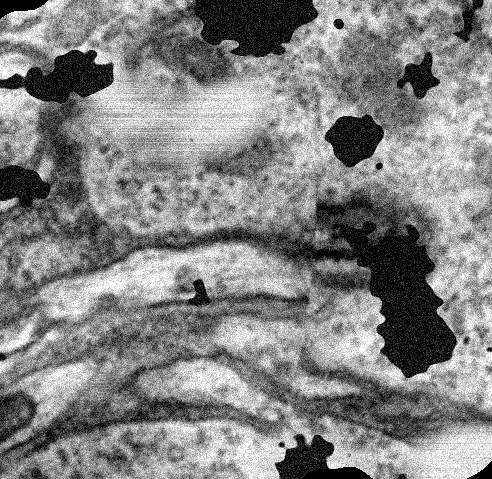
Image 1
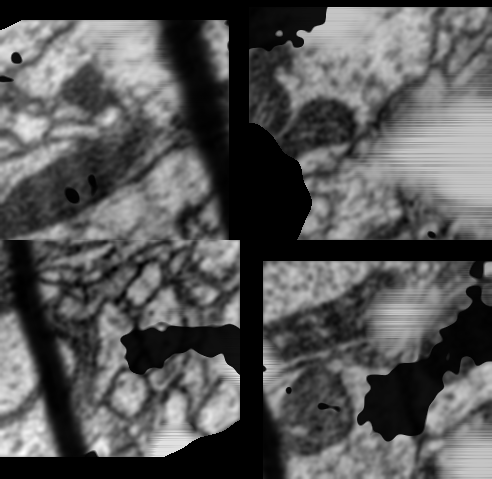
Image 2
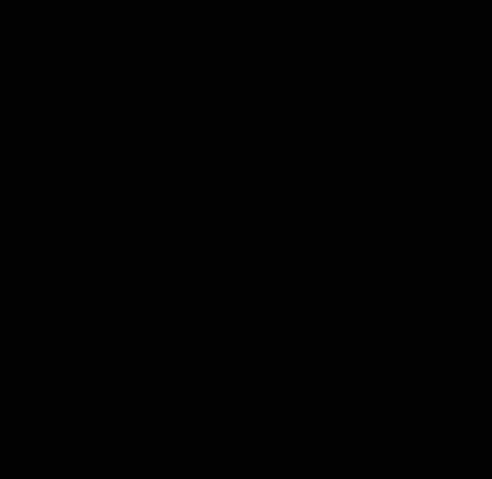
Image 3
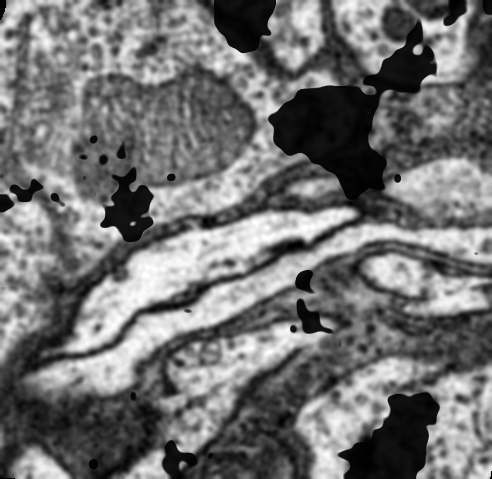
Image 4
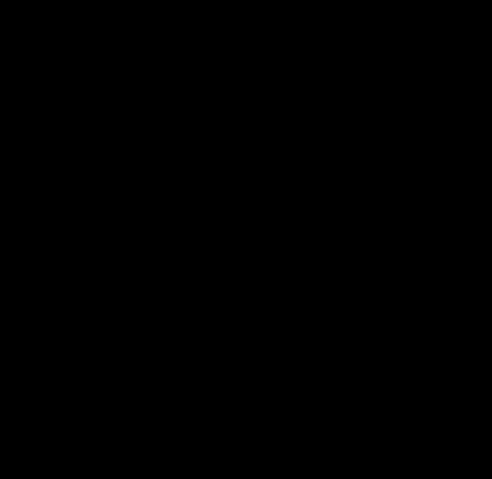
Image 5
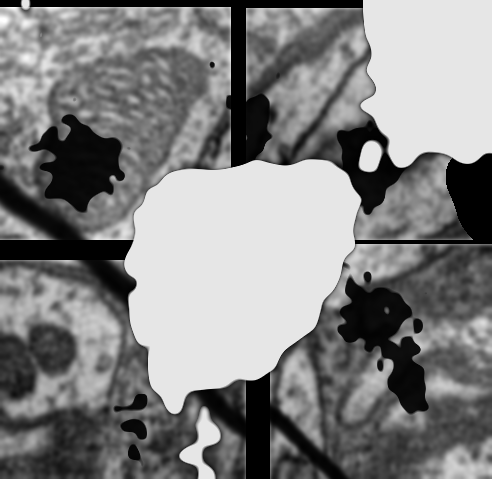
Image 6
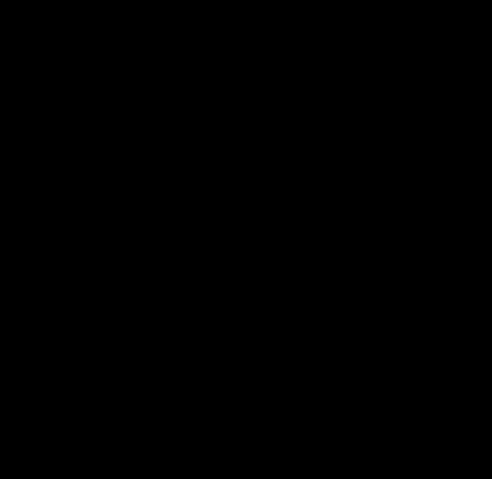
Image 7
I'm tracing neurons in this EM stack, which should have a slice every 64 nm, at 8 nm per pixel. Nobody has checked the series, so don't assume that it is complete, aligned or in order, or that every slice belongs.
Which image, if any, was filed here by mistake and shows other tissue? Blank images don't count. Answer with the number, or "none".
2

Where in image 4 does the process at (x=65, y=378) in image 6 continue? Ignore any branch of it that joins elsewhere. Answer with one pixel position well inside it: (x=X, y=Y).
(x=407, y=19)

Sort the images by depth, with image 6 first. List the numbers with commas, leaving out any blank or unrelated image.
6, 4, 1

